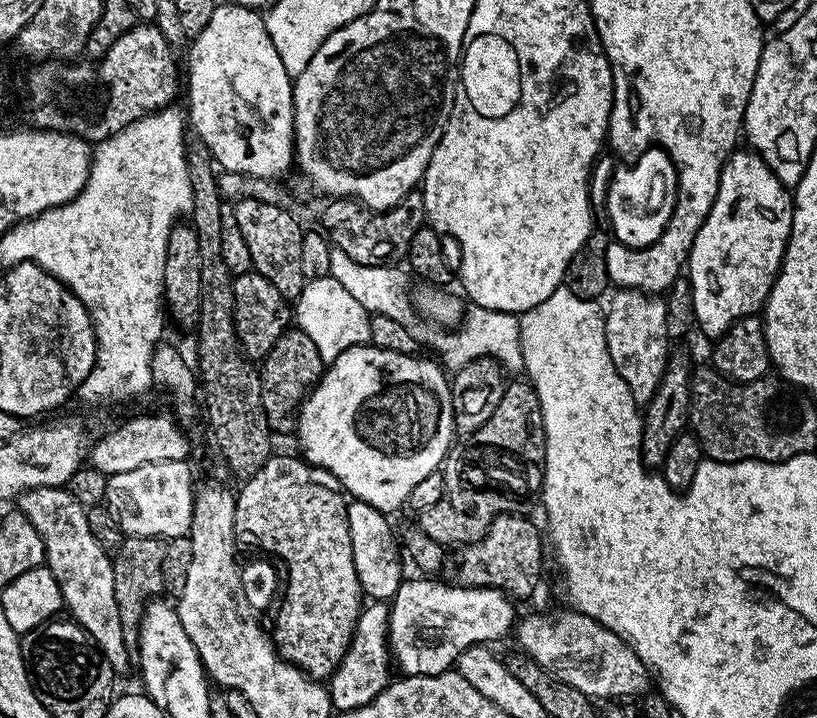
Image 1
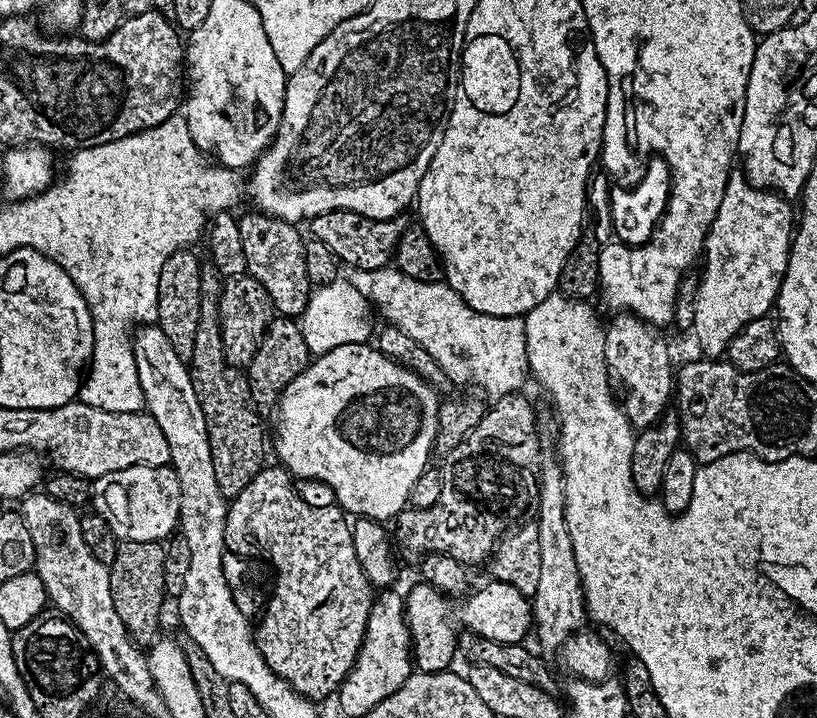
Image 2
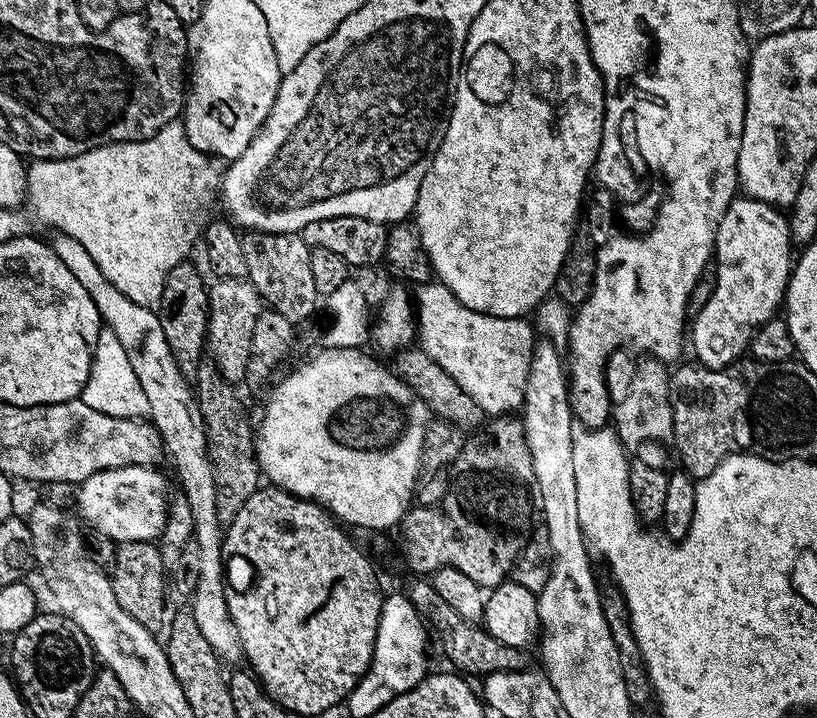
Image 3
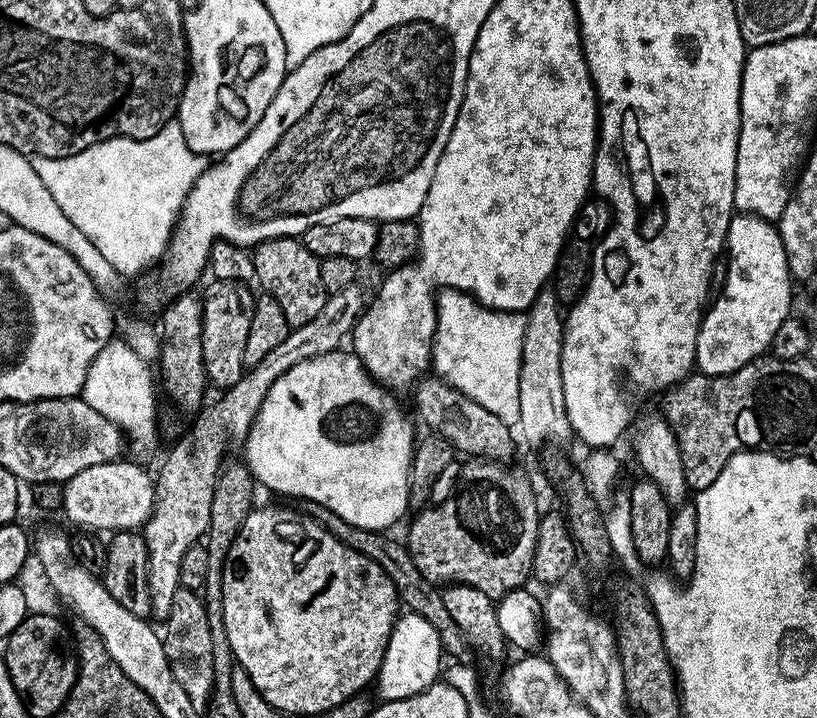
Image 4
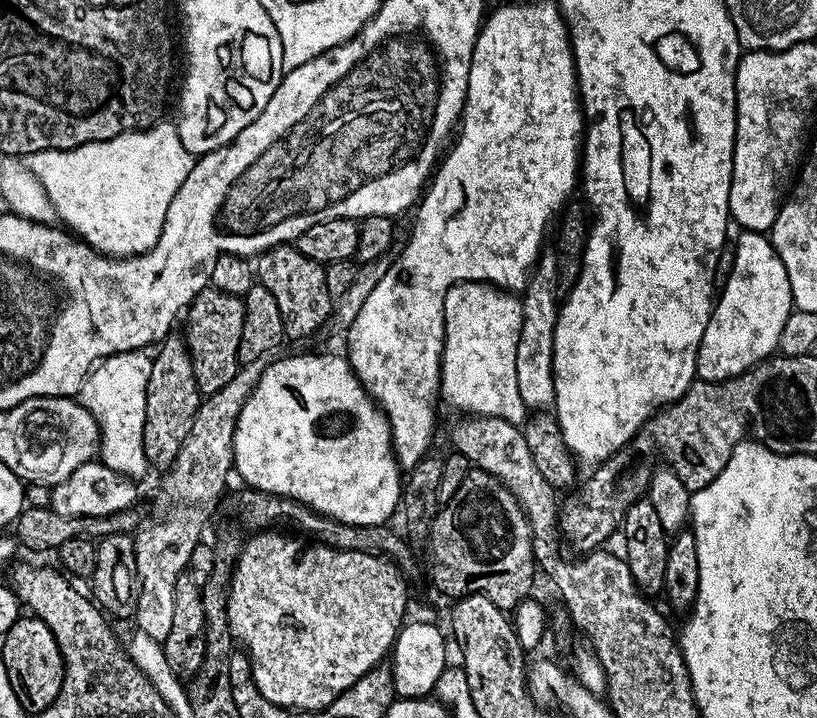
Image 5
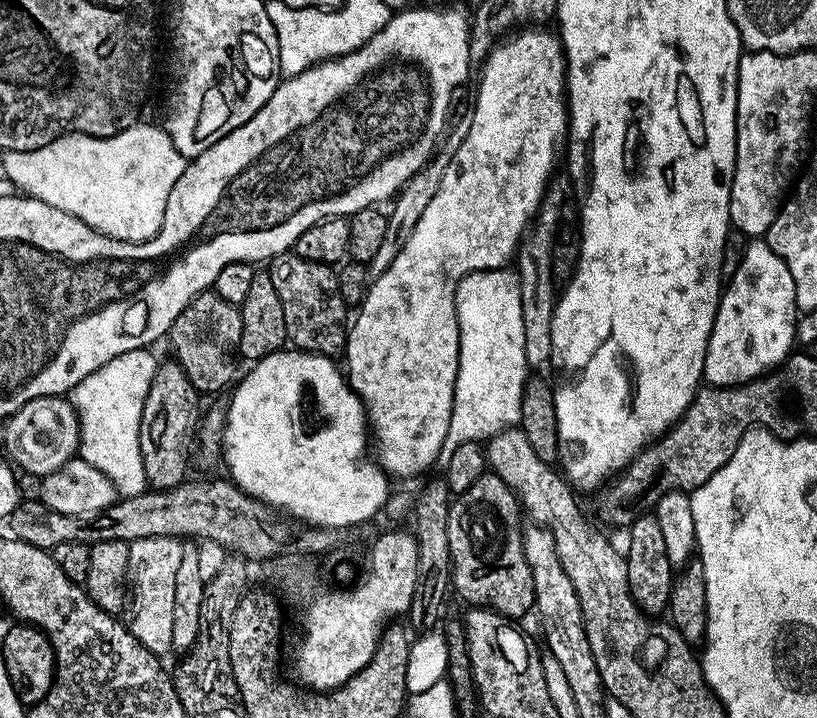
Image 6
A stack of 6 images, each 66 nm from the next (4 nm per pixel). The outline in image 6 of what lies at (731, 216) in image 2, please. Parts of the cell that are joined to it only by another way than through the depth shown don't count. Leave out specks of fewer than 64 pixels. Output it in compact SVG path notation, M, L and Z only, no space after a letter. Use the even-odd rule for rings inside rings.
M749 239L744 245L742 262L738 270L730 277L720 294L720 305L716 311L710 342L706 350L704 380L717 388L730 388L733 384L759 380L772 369L781 367L796 344L797 319L794 278L790 278L790 270L786 262L781 256L774 254L772 247L763 239Z

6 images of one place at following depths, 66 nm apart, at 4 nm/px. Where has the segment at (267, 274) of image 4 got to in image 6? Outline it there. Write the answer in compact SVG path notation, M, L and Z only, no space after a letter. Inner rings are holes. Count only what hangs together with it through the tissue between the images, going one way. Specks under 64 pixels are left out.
M294 250L267 261L266 271L278 298L282 301L282 315L286 317L288 340L299 351L314 352L317 356L336 358L345 351L348 338L346 325L350 320L350 306L342 298L336 272L329 265L310 262Z

